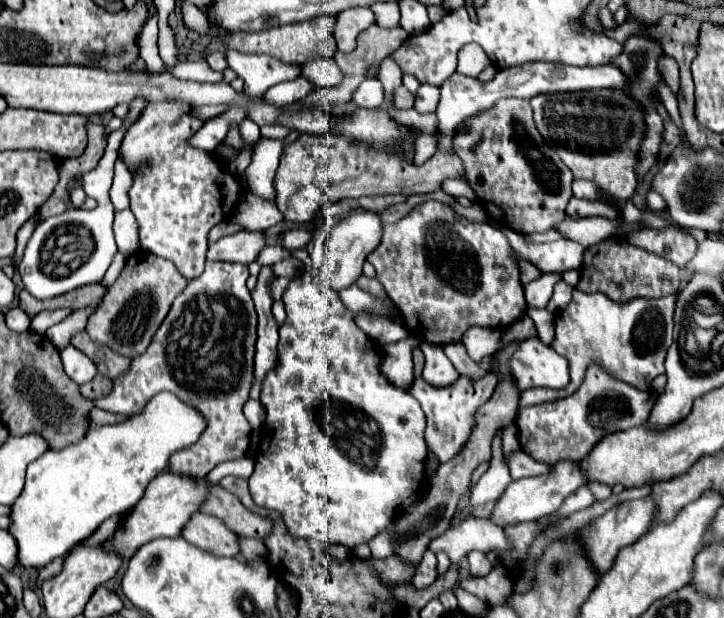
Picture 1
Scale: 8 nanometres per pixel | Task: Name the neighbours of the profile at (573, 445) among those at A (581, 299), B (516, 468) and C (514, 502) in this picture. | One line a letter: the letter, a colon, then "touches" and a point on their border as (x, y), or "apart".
A: touches (583, 382)
B: touches (535, 459)
C: touches (566, 458)

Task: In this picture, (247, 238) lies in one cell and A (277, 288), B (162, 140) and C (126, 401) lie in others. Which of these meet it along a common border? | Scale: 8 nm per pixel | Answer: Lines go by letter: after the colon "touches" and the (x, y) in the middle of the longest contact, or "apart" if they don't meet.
A: apart
B: touches (206, 251)
C: touches (227, 261)

